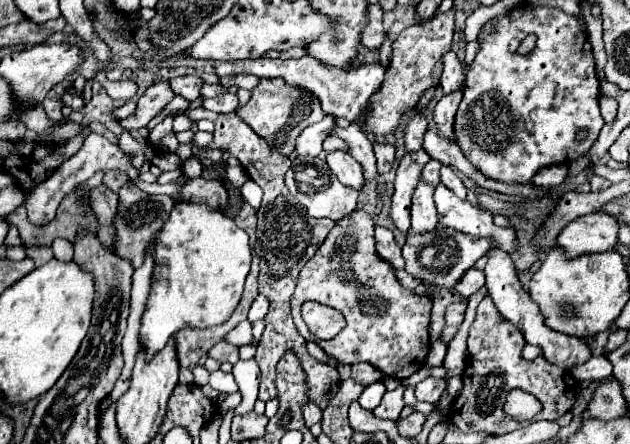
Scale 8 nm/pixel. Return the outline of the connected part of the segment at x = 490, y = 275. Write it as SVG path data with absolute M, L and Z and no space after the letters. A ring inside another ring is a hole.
M492 248L488 254L488 264L486 264L486 288L488 288L488 294L490 298L494 300L496 308L502 312L502 316L506 320L510 320L512 324L516 324L516 328L524 334L526 342L528 344L534 344L542 350L542 356L554 364L554 366L560 366L564 370L570 370L574 366L580 366L584 364L592 354L586 346L586 342L582 338L572 338L568 334L560 334L560 332L554 332L550 330L546 324L544 324L544 316L540 314L540 308L536 306L536 302L530 298L530 294L522 288L518 276L516 276L516 268L514 268L514 262L512 258L500 250L500 248Z

